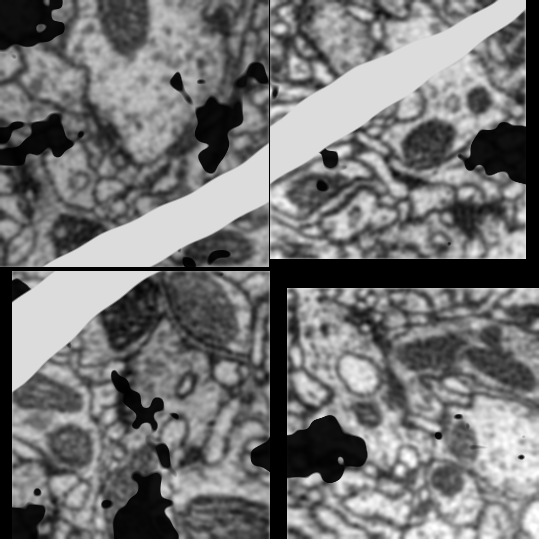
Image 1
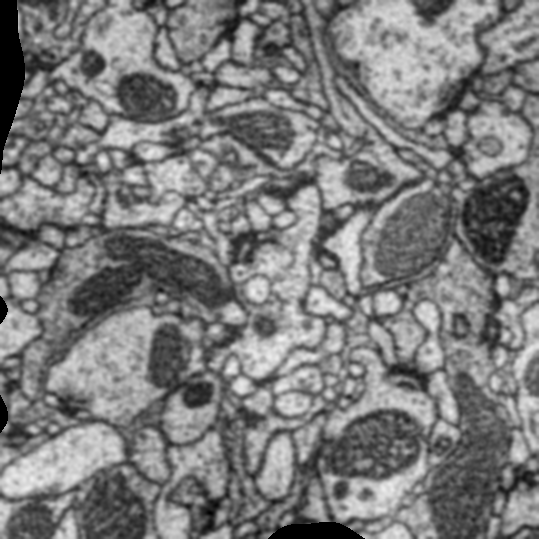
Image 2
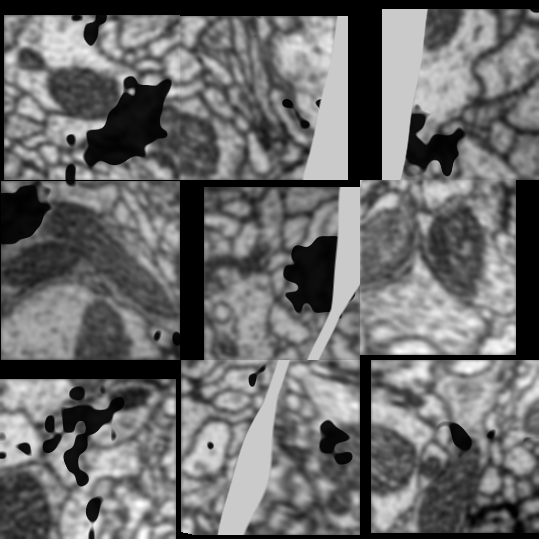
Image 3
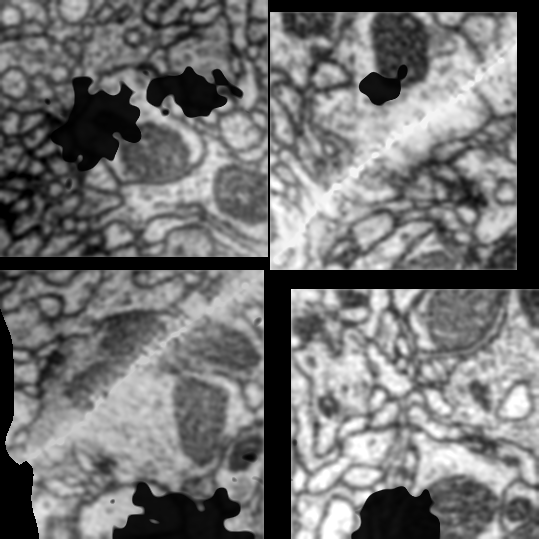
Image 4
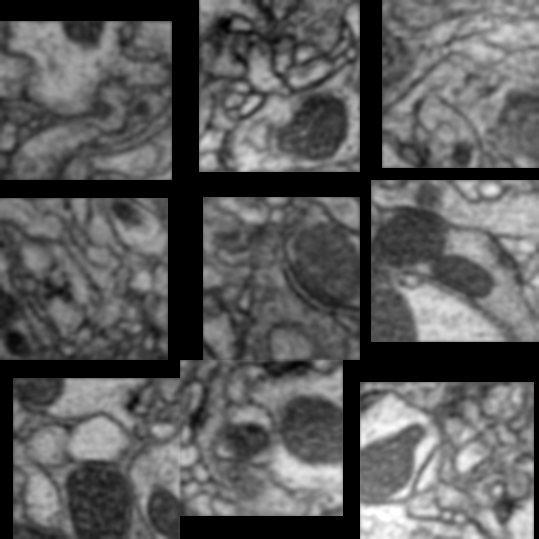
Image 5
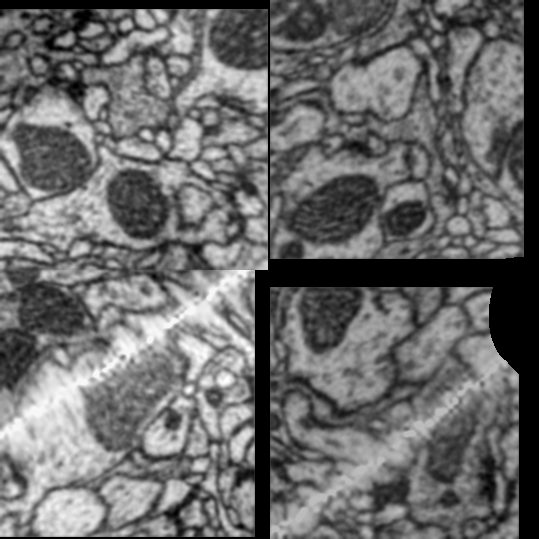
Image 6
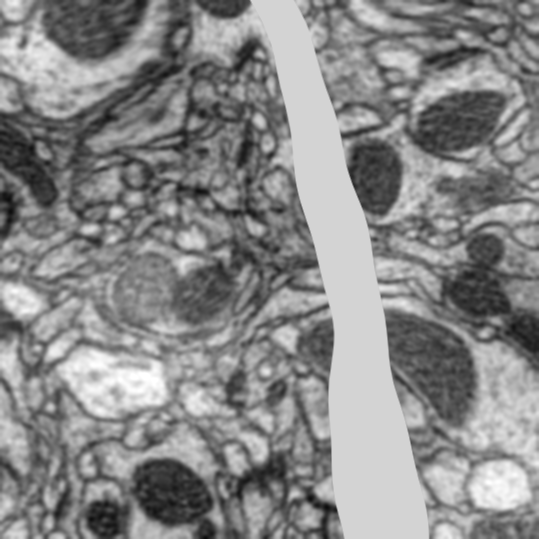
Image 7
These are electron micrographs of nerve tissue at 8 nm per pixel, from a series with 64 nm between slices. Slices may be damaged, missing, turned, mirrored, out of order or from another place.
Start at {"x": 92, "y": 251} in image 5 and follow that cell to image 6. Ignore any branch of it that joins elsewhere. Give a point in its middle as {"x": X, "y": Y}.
{"x": 201, "y": 465}

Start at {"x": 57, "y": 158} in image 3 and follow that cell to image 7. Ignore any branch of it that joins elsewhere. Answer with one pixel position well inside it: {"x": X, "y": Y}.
{"x": 520, "y": 213}

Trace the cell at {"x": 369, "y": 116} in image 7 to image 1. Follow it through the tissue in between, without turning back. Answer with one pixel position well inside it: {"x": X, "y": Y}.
{"x": 284, "y": 92}

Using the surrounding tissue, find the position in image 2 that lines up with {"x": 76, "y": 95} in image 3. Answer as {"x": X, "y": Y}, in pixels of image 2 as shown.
{"x": 137, "y": 98}

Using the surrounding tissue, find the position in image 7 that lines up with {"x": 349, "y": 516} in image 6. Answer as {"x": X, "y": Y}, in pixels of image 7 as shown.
{"x": 128, "y": 224}

